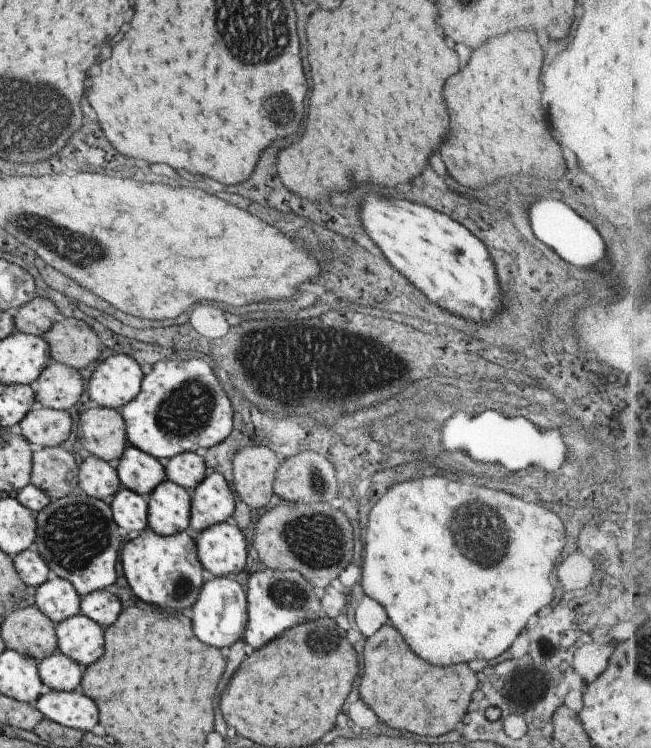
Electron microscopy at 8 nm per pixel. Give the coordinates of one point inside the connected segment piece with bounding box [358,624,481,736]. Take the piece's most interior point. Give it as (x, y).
(395, 684)

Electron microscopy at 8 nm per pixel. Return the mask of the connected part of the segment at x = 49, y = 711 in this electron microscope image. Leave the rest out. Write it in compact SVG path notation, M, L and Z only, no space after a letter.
M79 690L54 691L35 701L34 707L43 717L64 727L83 732L92 732L98 724L98 708L92 698Z

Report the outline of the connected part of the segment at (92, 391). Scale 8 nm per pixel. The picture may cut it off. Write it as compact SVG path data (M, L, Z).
M104 356L87 382L88 396L100 407L116 409L126 406L140 394L144 375L134 357Z

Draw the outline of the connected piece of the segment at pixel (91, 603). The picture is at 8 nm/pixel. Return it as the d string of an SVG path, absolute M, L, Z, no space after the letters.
M102 589L81 597L80 614L106 628L114 624L123 611L122 604L114 589Z

